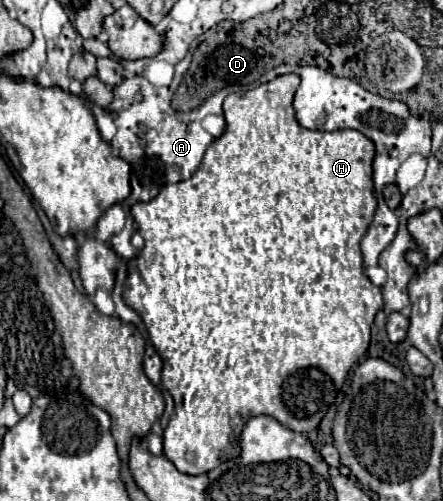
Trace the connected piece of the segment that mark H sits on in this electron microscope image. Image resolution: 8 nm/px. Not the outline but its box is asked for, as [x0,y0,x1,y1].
[123,73,383,475]

